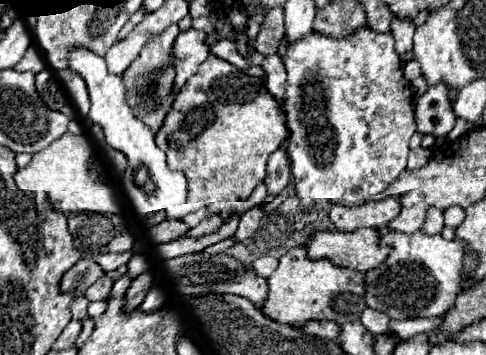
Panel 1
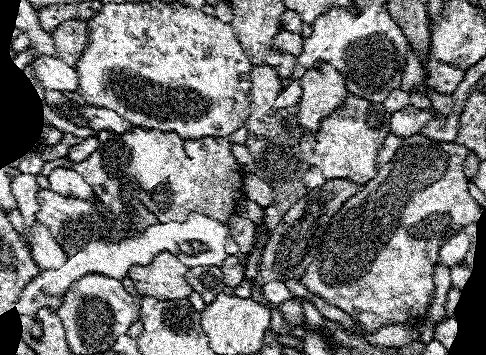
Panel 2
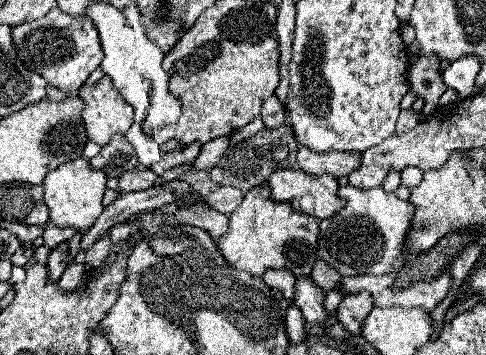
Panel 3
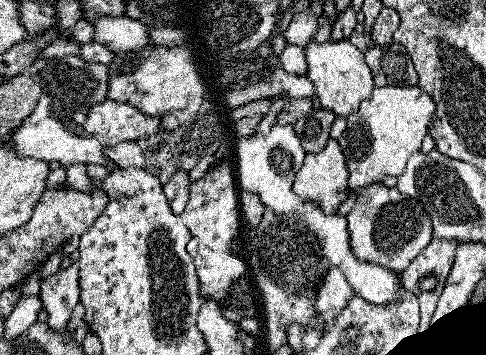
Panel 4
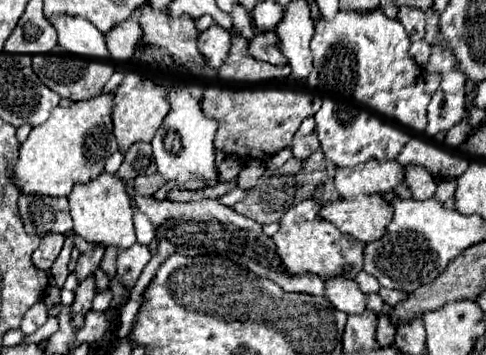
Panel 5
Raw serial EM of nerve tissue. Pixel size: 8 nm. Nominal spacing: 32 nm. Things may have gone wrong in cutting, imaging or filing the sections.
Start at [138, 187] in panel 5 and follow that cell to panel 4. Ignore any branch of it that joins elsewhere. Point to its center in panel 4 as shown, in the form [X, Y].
[298, 107]

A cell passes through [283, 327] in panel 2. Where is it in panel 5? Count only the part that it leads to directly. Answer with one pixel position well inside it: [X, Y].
[109, 262]

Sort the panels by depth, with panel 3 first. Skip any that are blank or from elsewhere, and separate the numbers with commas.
3, 1, 2, 4, 5

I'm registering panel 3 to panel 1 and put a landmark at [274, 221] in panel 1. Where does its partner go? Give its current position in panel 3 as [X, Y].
[242, 151]

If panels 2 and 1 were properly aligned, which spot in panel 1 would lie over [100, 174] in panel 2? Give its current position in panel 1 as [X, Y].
[212, 79]

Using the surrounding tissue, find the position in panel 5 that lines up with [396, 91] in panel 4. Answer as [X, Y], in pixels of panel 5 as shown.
[45, 192]

